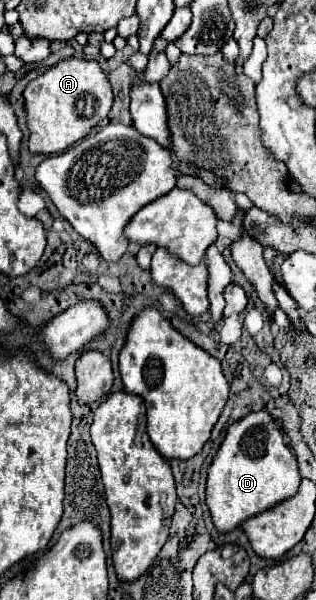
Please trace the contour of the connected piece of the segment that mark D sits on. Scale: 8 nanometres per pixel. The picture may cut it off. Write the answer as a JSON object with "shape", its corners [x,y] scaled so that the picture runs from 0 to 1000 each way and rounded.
{"shape":[[[791,685],[741,702],[671,765],[652,805],[652,838],[690,885],[728,885],[772,865],[924,828],[949,808],[937,758],[905,738],[905,722],[842,685]]]}

